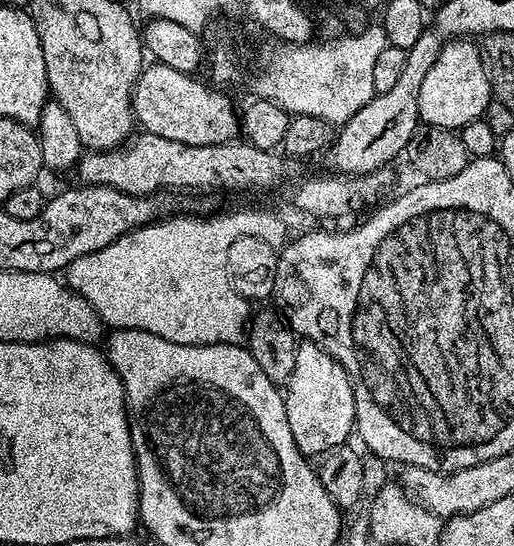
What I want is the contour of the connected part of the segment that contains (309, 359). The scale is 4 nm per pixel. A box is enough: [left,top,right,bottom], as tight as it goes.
[286,340,356,456]

